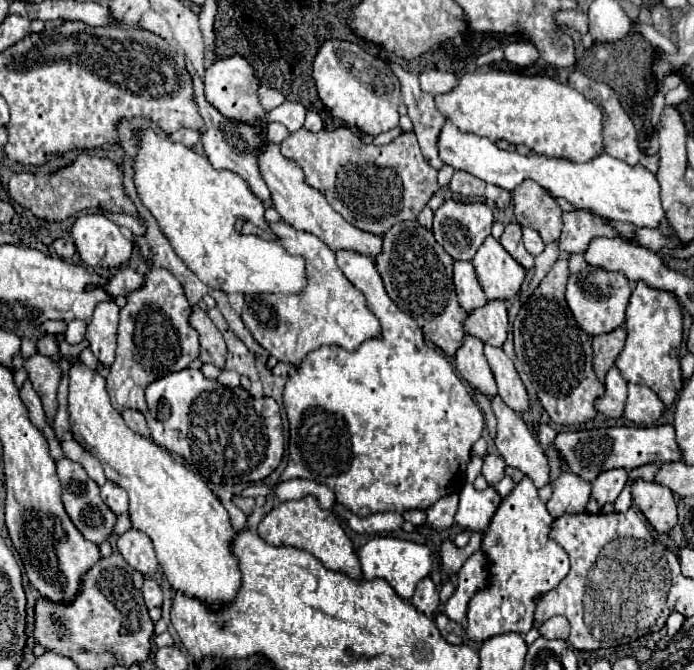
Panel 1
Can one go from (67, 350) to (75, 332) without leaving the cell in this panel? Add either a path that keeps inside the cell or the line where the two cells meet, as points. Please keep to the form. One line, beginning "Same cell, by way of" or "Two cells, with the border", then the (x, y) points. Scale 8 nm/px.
Two cells, with the border (62, 335), (63, 338), (65, 338), (66, 343), (69, 343), (73, 346), (79, 345), (83, 340), (85, 340)

